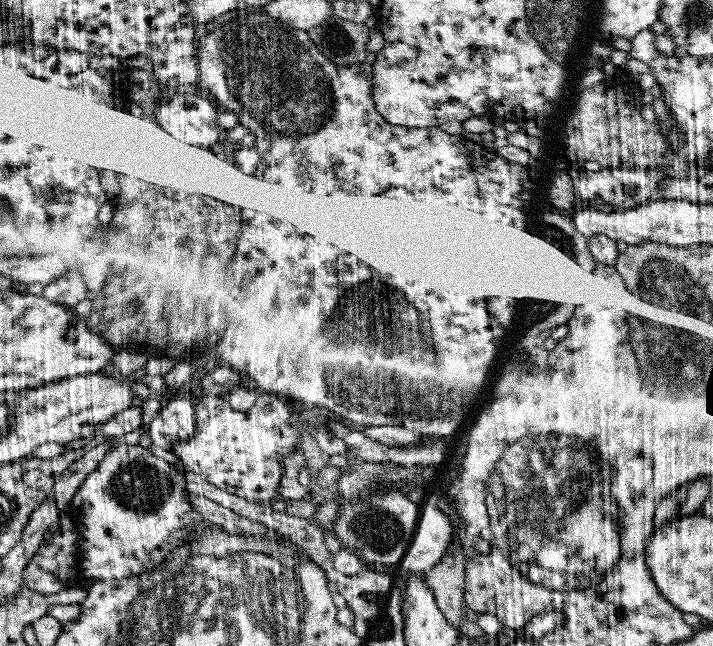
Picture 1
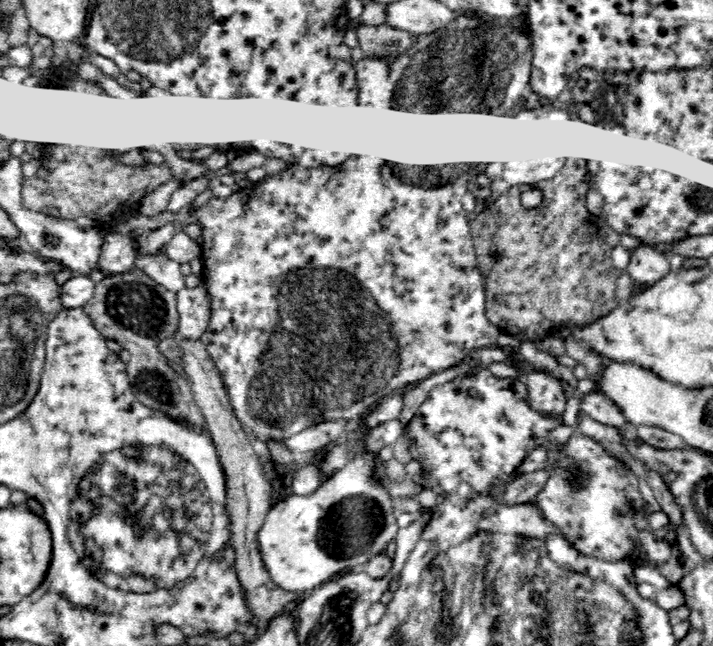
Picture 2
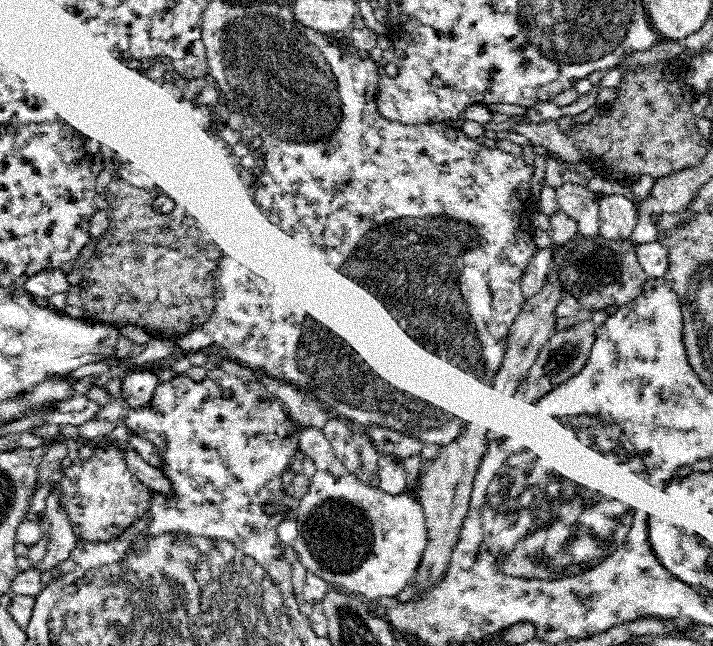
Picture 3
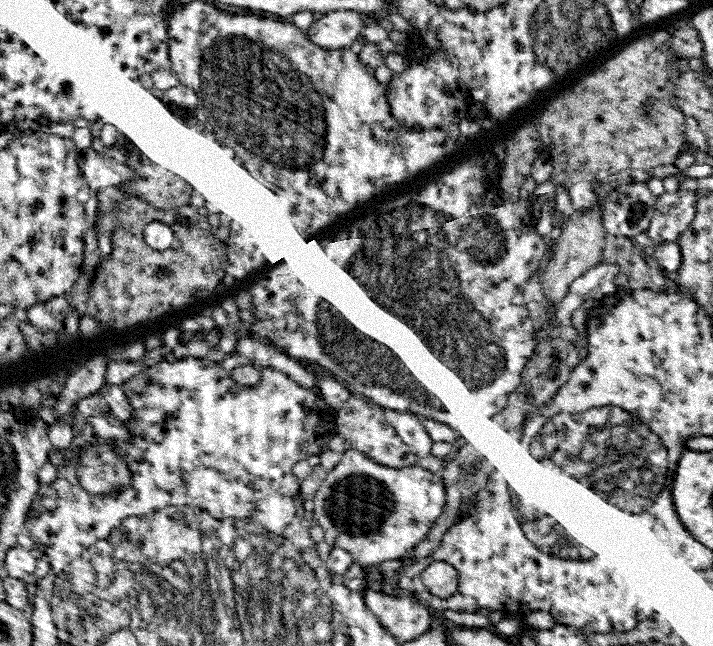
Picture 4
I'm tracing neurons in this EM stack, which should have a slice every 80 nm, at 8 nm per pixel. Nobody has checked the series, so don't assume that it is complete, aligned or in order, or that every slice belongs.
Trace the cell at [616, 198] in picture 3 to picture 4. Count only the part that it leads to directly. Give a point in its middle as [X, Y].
[629, 211]

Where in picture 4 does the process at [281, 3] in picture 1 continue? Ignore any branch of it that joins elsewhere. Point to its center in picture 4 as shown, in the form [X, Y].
[340, 30]

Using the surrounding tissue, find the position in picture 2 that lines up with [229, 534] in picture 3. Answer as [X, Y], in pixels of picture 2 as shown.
[465, 523]

